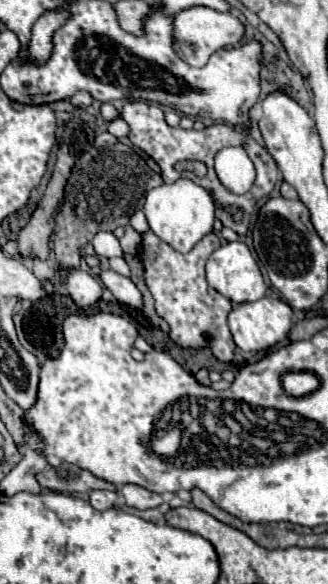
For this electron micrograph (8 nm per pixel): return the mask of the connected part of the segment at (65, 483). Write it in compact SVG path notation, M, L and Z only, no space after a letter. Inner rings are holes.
M64 464L58 468L46 468L38 472L38 484L46 490L62 492L62 494L74 494L74 492L92 492L92 490L116 490L114 484L100 480L92 476L90 472L74 466L74 464Z

